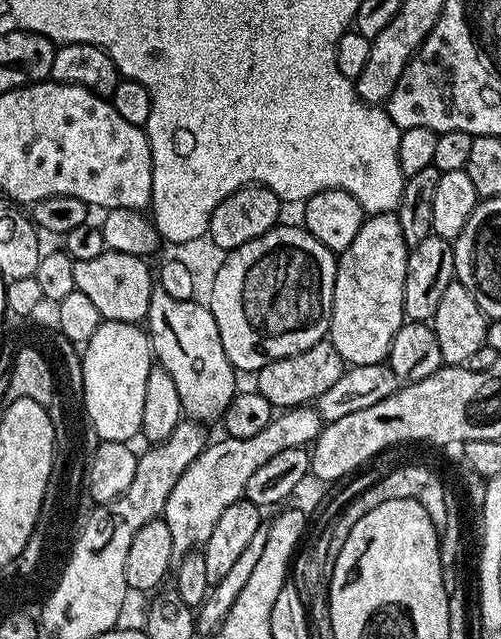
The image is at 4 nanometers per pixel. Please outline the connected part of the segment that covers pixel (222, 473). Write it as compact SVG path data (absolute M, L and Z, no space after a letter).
M314 407L284 409L272 416L269 427L264 427L250 439L224 436L223 441L212 440L201 455L185 467L181 479L177 479L173 491L169 491L169 499L163 508L161 520L169 527L169 535L173 535L173 558L182 559L189 553L202 550L209 535L213 535L213 527L217 527L217 519L221 519L221 514L243 497L249 478L280 451L310 446L324 424Z

